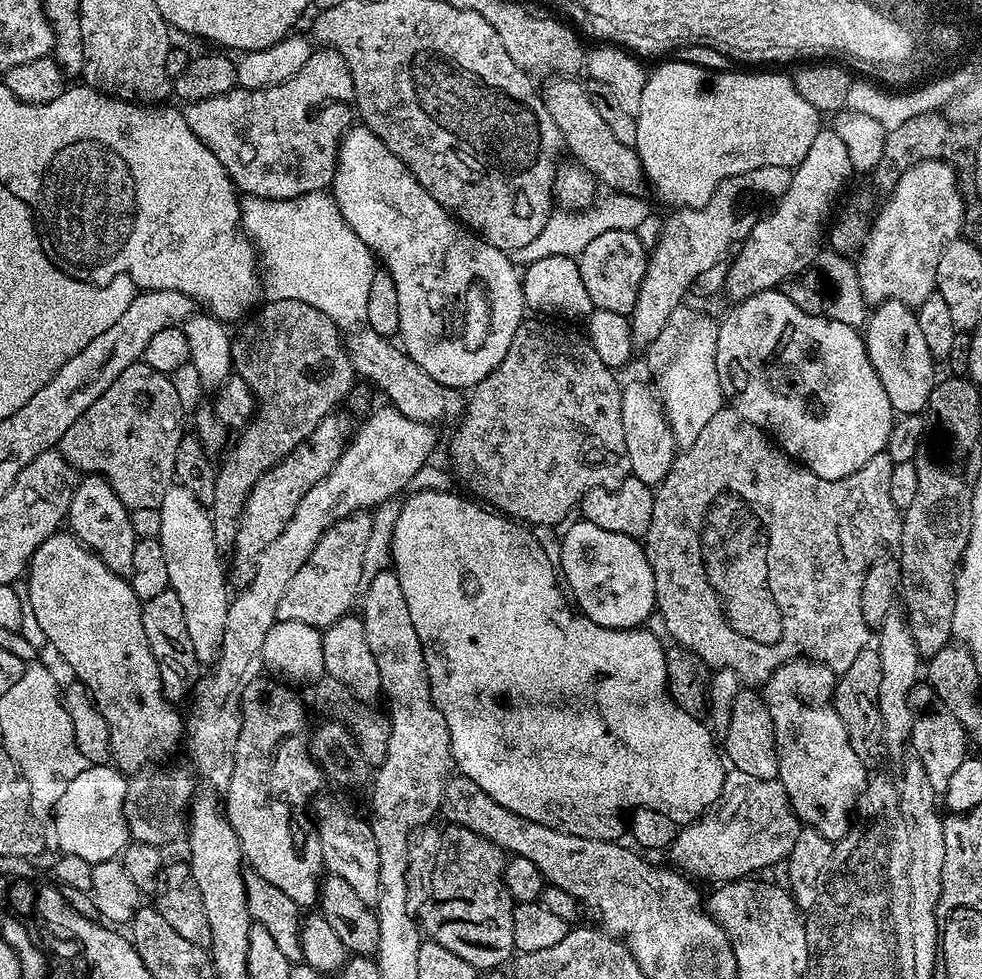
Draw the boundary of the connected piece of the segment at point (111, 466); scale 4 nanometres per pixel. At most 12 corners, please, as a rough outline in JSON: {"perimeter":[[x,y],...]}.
{"perimeter":[[126,366],[62,434],[77,473],[128,509],[174,484],[186,409],[171,375]]}

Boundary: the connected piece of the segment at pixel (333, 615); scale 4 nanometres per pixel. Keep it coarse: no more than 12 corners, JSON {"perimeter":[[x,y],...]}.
{"perimeter":[[371,515],[325,530],[277,620],[325,630],[364,582]]}

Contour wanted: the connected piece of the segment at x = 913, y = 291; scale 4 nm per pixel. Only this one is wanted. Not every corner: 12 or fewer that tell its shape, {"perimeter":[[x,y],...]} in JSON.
{"perimeter":[[919,160],[871,217],[855,257],[869,305],[918,309],[961,235],[966,196]]}

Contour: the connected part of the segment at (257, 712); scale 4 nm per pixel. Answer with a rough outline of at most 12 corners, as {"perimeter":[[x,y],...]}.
{"perimeter":[[295,687],[242,694],[226,815],[301,910],[325,875],[326,784]]}

